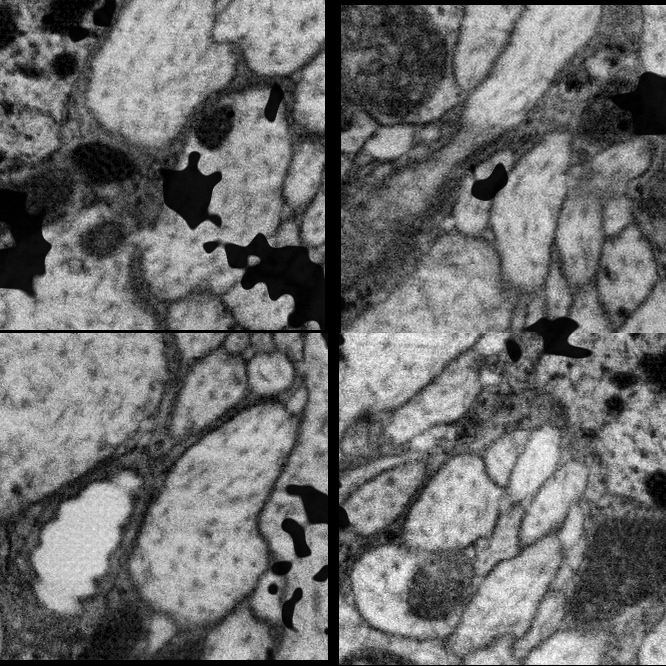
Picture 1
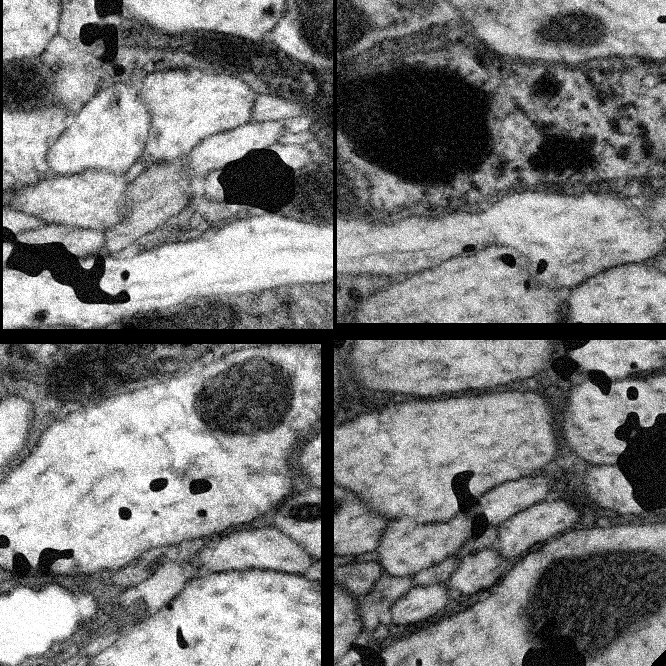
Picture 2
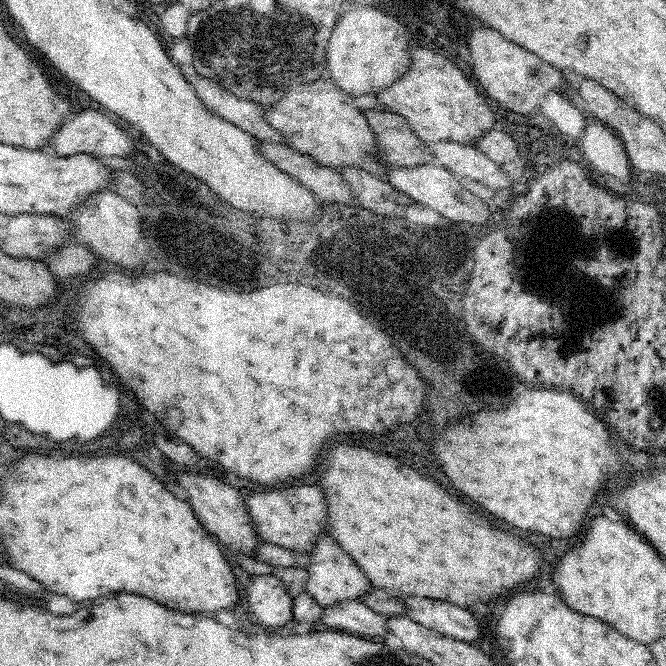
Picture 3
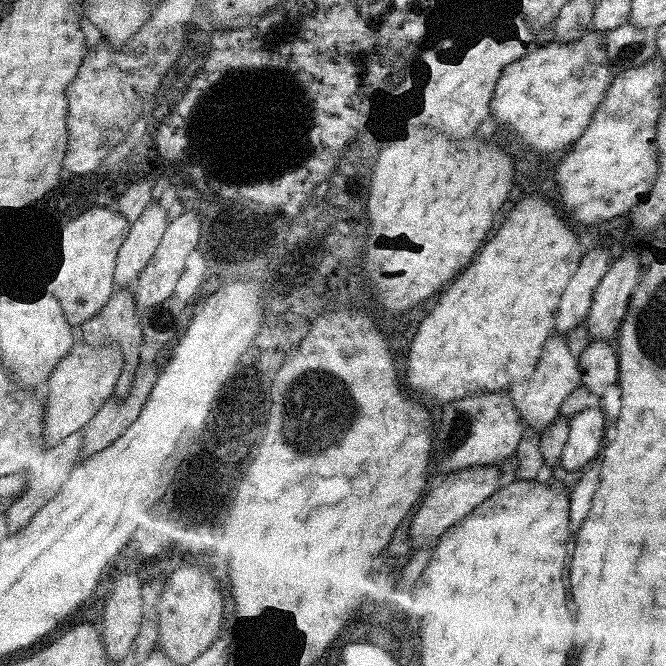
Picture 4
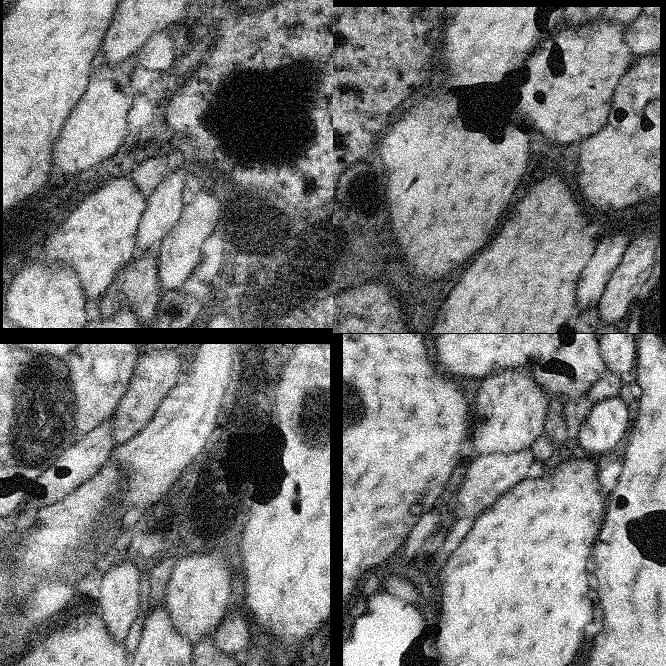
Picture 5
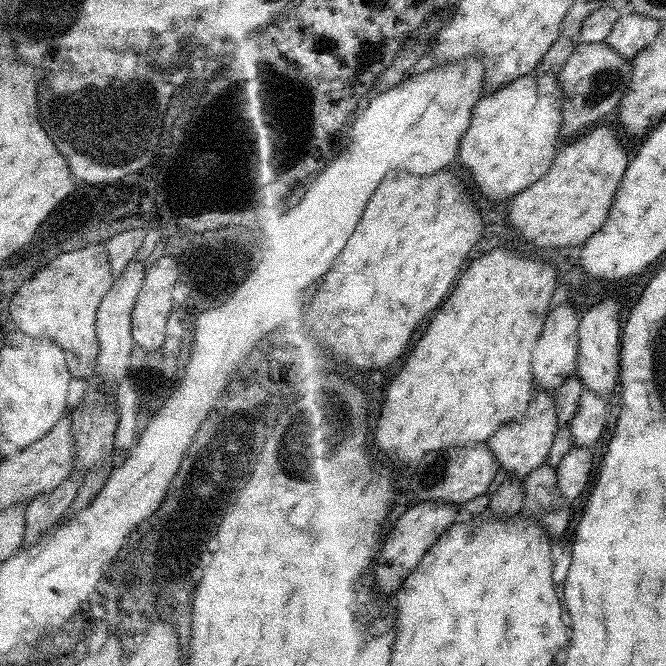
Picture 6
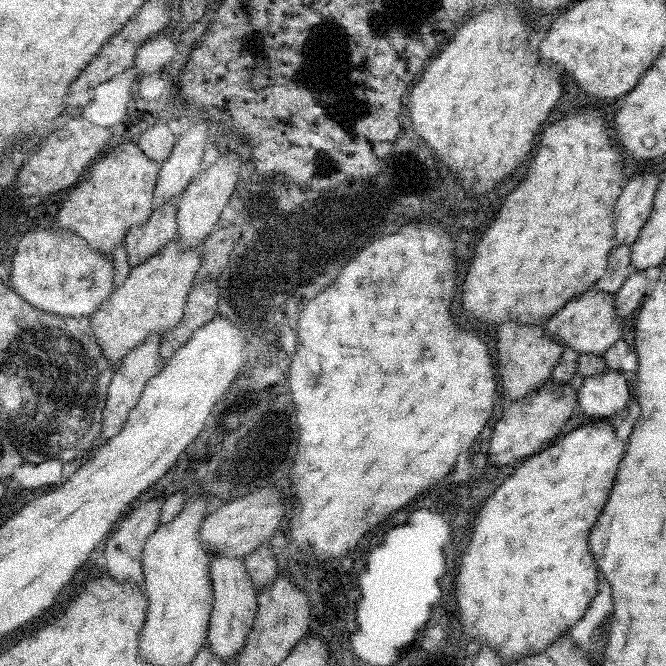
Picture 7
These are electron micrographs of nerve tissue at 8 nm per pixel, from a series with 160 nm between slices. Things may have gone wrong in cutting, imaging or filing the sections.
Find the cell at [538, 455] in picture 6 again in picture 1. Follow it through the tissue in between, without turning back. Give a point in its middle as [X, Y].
[266, 305]

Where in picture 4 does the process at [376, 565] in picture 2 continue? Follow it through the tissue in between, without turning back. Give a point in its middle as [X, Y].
[530, 456]

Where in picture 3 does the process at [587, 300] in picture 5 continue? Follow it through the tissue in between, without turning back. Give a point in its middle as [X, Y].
[446, 620]

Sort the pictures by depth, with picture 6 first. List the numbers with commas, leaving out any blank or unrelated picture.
6, 2, 4, 5, 3, 7, 1

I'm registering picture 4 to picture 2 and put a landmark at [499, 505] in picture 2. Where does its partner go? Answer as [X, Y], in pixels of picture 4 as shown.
[561, 330]

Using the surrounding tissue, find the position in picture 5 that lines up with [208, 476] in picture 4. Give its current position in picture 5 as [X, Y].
[211, 489]

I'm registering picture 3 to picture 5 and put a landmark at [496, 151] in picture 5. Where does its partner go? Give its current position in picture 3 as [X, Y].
[528, 495]

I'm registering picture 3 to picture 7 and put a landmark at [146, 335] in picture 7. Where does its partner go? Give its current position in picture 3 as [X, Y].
[324, 146]

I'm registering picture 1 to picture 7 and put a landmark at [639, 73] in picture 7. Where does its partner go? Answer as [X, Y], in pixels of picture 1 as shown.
[298, 70]

